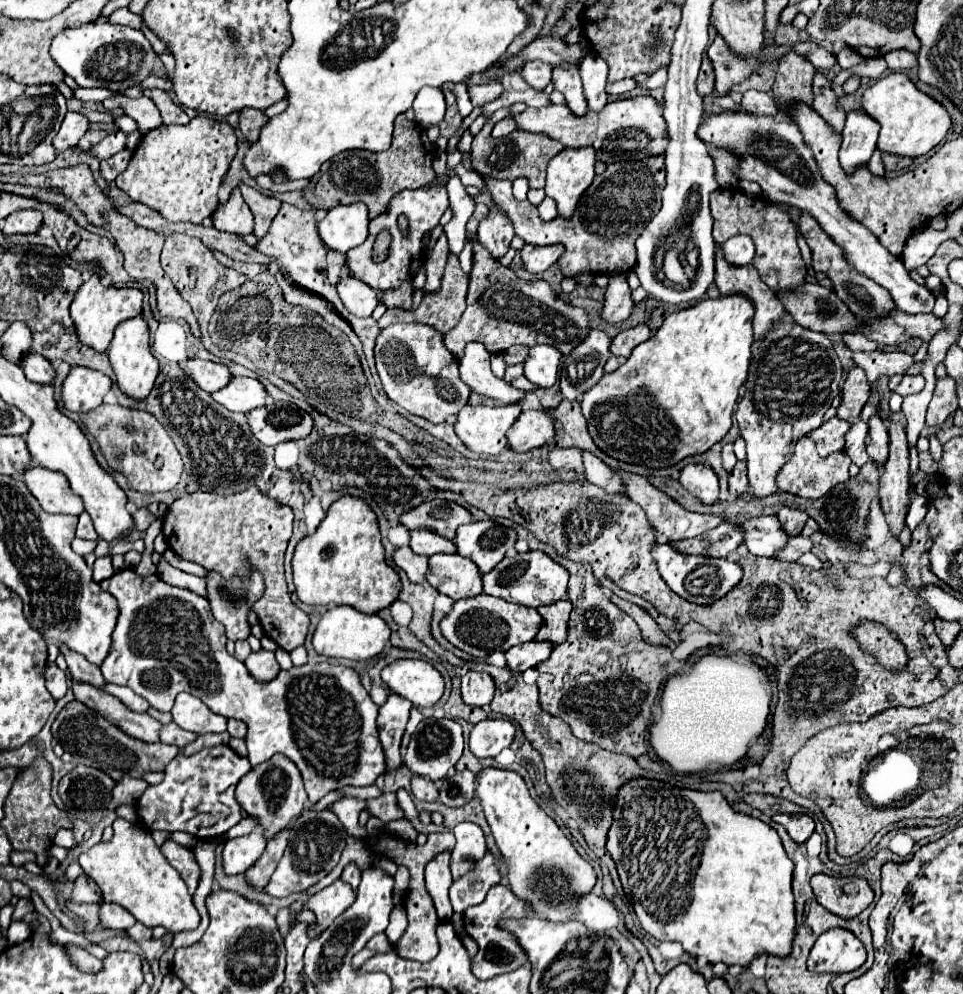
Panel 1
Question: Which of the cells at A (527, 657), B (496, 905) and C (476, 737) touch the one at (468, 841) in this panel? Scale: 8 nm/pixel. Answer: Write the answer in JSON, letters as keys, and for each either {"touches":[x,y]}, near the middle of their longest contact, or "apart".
{"A":"apart","B":"apart","C":"apart"}

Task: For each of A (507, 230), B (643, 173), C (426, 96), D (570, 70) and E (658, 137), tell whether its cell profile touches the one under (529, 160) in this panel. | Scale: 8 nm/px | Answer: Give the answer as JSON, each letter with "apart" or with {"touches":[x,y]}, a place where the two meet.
{"A":"apart","B":{"touches":[498,179]},"C":"apart","D":"apart","E":{"touches":[543,134]}}

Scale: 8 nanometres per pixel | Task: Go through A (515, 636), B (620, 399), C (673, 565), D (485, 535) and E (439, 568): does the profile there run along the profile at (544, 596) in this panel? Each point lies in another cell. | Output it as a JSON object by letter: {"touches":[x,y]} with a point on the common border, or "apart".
{"A":{"touches":[508,600]},"B":"apart","C":"apart","D":{"touches":[499,562]},"E":{"touches":[482,582]}}

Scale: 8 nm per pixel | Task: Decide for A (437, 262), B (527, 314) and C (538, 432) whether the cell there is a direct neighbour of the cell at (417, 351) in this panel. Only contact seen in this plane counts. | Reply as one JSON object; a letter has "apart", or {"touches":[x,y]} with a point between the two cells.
{"A":"apart","B":{"touches":[447,347]},"C":"apart"}

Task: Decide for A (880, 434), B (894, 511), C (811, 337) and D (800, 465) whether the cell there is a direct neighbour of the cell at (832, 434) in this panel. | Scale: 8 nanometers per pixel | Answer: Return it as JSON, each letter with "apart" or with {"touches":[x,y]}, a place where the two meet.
{"A":"apart","B":"apart","C":{"touches":[813,429]},"D":{"touches":[816,448]}}

